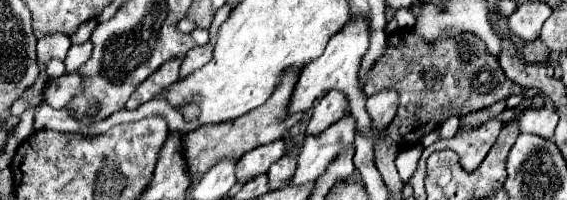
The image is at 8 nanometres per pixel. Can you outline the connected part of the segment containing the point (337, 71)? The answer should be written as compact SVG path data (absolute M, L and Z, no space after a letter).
M363 17L351 19L335 37L329 39L325 53L301 71L301 75L297 79L297 85L293 87L293 95L289 99L289 113L291 115L293 113L303 113L303 111L311 109L315 99L323 97L327 91L339 89L345 95L349 95L351 115L357 119L357 131L367 133L367 129L371 125L371 119L369 119L369 115L365 111L367 95L363 93L363 87L361 87L359 77L357 77L357 71L359 71L359 65L361 65L361 57L367 51L367 47L369 47L369 23L367 23L367 19L363 19Z

